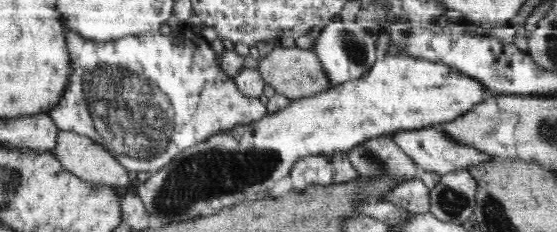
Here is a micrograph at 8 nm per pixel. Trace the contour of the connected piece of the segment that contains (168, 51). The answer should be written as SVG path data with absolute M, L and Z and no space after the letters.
M65 27L64 29L67 49L72 58L73 72L69 74L69 85L66 84L59 104L54 105L47 115L54 121L54 124L56 124L60 131L78 133L102 145L102 148L112 153L112 156L116 157L120 164L128 171L136 173L150 172L154 174L161 170L163 166L166 166L166 164L170 164L182 150L186 150L186 148L190 148L190 146L194 146L194 144L202 142L206 138L214 136L214 134L229 131L233 126L256 122L267 115L266 107L260 102L259 98L251 99L242 94L237 89L233 77L224 74L219 65L219 56L210 47L211 42L206 41L206 38L203 38L201 35L188 34L186 32L182 42L178 42L177 38L170 35L162 36L162 34L154 34L154 36L138 34L138 36L124 37L118 41L94 42L80 38L80 35L70 30L70 27Z

